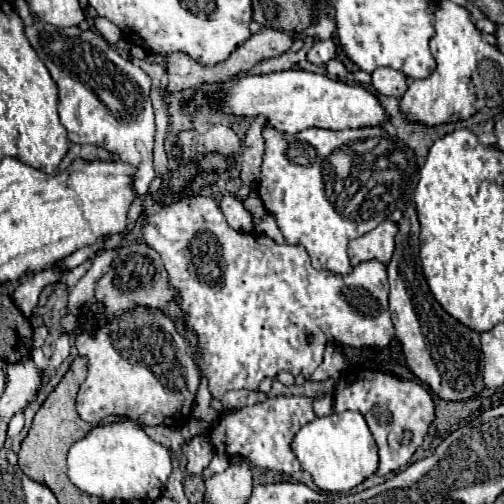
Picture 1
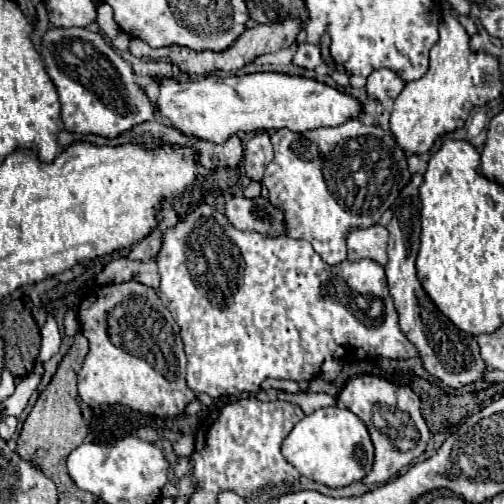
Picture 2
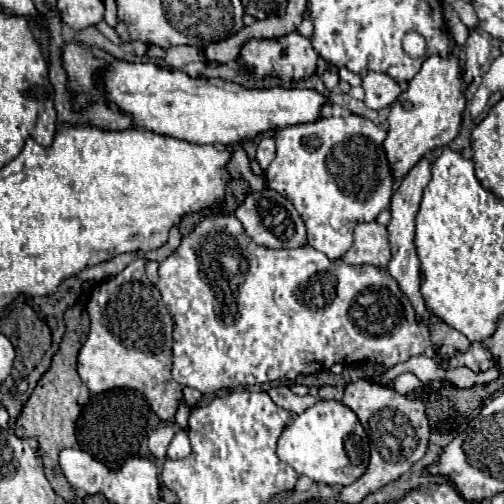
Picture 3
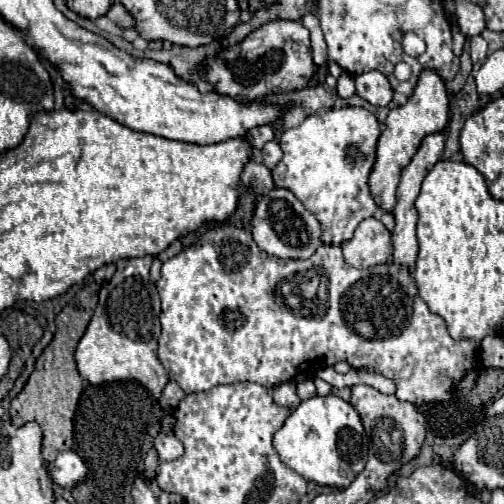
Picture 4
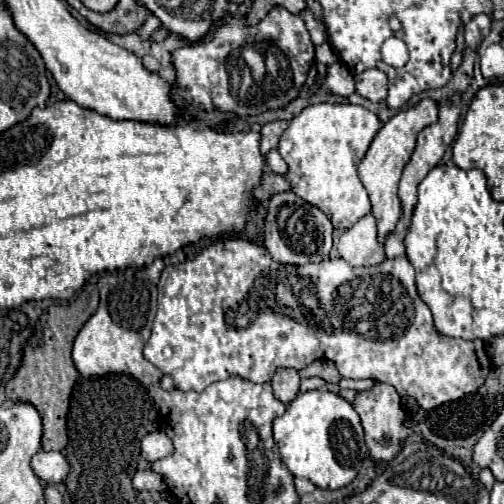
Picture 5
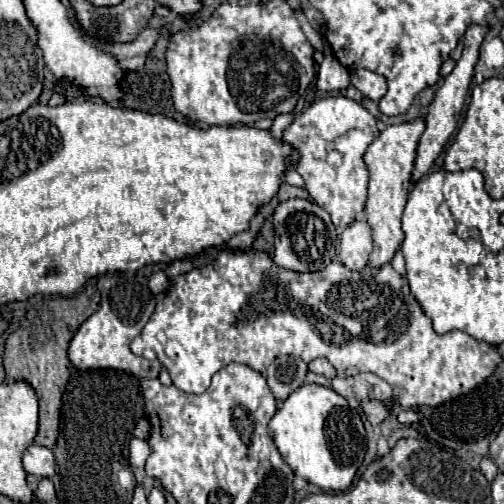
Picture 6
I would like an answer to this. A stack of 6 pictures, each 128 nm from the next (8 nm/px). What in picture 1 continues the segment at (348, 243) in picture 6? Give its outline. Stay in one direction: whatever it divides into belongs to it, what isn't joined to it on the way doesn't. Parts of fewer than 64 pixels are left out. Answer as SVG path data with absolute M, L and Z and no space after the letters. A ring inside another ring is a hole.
M384 220L368 234L350 240L348 244L350 264L356 266L366 260L380 260L382 264L388 264L394 252L394 236L396 236L396 222Z

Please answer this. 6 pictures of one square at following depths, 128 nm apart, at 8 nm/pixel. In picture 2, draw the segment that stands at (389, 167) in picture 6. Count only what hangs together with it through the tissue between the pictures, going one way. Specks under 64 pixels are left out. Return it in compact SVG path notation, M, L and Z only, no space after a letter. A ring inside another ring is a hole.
M446 10L440 22L440 40L430 50L428 72L420 80L408 82L394 100L390 130L400 150L412 154L428 152L440 136L462 128L474 106L482 106L500 96L502 82L498 60L484 52L480 52L480 56L470 52L468 42L470 36L462 24L452 10Z

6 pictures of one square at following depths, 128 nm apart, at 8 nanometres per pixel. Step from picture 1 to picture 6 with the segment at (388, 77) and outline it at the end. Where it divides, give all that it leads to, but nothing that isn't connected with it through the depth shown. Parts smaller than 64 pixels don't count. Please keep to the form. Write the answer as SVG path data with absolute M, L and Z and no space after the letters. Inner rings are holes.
M364 68L354 70L350 80L364 96L368 96L374 102L378 102L386 94L386 80L382 76L378 76L378 74L370 72L370 70L364 70Z

